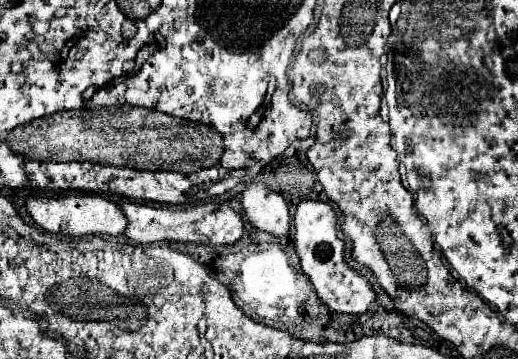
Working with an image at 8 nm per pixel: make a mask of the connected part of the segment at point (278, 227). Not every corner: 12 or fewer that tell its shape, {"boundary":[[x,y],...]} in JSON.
{"boundary":[[264,183],[242,191],[242,211],[260,231],[290,233],[288,203]]}

